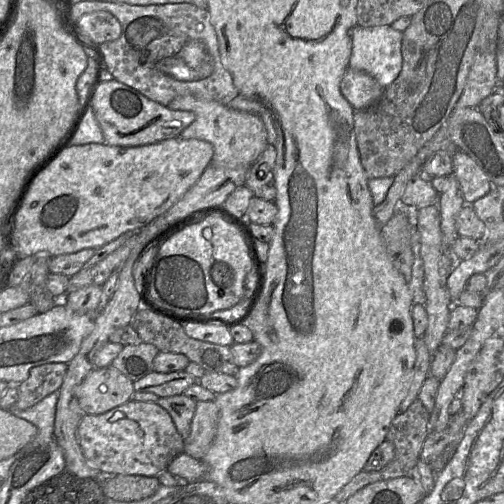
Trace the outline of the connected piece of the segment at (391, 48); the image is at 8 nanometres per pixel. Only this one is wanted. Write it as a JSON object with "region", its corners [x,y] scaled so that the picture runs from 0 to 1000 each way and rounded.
{"region":[[[706,50],[696,63],[692,137],[720,141],[760,175],[770,173],[790,153],[798,135],[798,73],[800,63],[774,50]]]}

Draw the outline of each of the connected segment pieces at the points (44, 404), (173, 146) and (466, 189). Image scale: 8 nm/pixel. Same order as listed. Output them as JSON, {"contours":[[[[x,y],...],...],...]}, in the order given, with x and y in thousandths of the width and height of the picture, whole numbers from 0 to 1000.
{"contours":[[[[113,776],[95,784],[58,812],[40,813],[30,806],[16,810],[26,823],[60,837],[73,849],[75,861],[65,875],[93,877],[107,871],[115,782],[117,778]]],[[[345,272],[280,290],[175,284],[125,298],[67,357],[22,448],[20,512],[71,502],[101,508],[196,492],[250,460],[270,460],[331,419],[395,355],[419,323],[425,296],[397,276]]],[[[905,298],[895,308],[899,347],[905,351],[919,395],[937,405],[962,389],[976,371],[966,345],[927,306]]]]}

